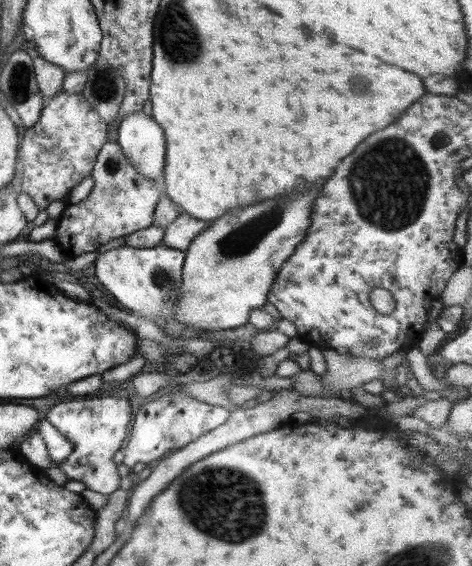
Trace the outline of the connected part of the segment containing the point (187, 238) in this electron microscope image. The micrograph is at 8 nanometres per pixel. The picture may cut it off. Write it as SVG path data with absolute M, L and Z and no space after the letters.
M178 210L179 216L165 228L162 245L185 251L192 239L208 226L208 222Z

